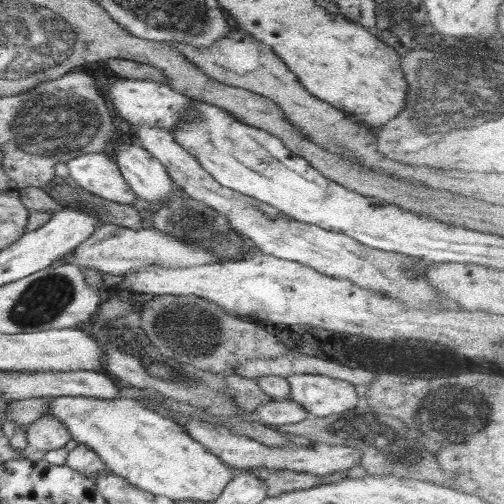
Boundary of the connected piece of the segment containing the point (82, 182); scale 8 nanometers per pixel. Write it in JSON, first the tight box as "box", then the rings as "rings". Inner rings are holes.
{"box":[67,152,137,205],"rings":[[[108,152],[88,153],[71,158],[67,162],[67,168],[75,184],[92,194],[127,205],[133,205],[137,198]]]}

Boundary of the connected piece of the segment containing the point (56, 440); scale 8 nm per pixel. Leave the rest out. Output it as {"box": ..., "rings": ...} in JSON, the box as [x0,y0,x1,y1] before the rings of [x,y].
{"box":[26,416,72,450],"rings":[[[42,416],[26,426],[26,438],[29,449],[56,450],[72,440],[66,425],[54,416]]]}

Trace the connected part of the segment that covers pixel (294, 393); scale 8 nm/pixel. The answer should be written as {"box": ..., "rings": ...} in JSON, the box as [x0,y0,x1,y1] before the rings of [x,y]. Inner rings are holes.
{"box":[286,374,360,418],"rings":[[[292,374],[286,377],[290,397],[309,417],[327,418],[358,407],[360,394],[353,384],[322,374]]]}

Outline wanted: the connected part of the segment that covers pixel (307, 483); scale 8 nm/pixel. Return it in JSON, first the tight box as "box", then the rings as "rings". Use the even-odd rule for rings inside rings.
{"box":[248,468,323,496],"rings":[[[250,468],[248,472],[264,481],[266,496],[276,496],[284,492],[309,489],[320,485],[323,478],[320,475],[295,470]]]}

